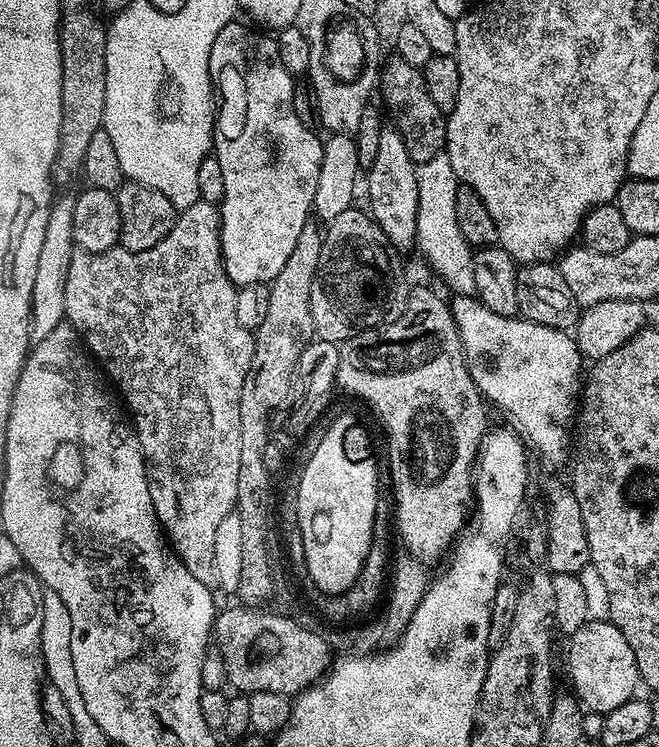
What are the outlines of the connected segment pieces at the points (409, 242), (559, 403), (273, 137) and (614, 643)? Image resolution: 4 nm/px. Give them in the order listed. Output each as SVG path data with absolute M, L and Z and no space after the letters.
M384 126L378 138L378 155L366 170L368 176L368 204L370 215L384 231L397 250L412 248L416 243L416 215L418 214L417 164L406 154L406 142L395 126Z
M453 295L450 307L456 328L460 331L468 373L481 397L489 405L497 404L502 411L512 415L513 422L520 426L519 435L529 445L532 443L536 447L538 455L545 456L552 464L562 463L564 451L570 448L570 433L578 416L578 397L582 392L582 357L575 339L563 328L542 326L516 316L494 314L494 310L480 303L475 295Z
M241 22L227 24L222 30L218 30L218 38L214 38L214 46L210 50L210 74L215 91L218 93L218 107L214 112L214 157L221 166L222 181L225 187L224 198L219 202L220 210L220 249L224 255L224 269L233 284L237 286L250 284L267 285L286 266L286 258L294 251L294 245L298 243L298 234L310 222L313 215L315 192L318 190L319 167L322 166L323 143L321 137L315 131L302 126L294 112L294 77L288 73L286 66L282 66L282 58L278 58L278 46L271 35L257 30L255 27L247 28Z
M606 618L589 619L569 637L568 644L568 672L572 690L587 711L604 715L635 697L635 690L641 683L637 659L616 624Z

